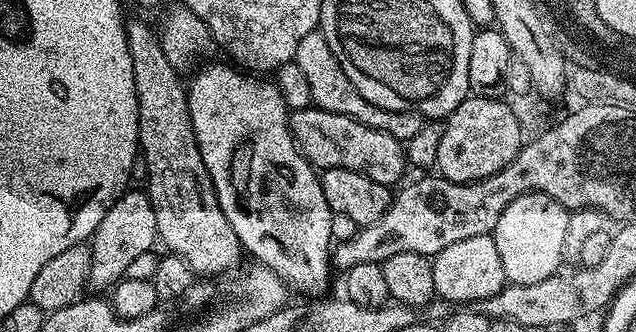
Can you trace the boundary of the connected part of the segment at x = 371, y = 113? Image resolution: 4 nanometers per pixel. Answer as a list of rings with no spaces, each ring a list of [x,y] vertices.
[[[321,30],[308,33],[308,37],[304,37],[304,41],[300,41],[300,45],[296,45],[294,62],[300,65],[300,73],[304,73],[304,81],[308,81],[310,102],[313,106],[332,113],[340,113],[344,117],[352,117],[364,125],[380,129],[403,141],[416,137],[417,131],[421,129],[424,120],[415,111],[380,109],[376,105],[372,105],[372,101],[360,97],[356,85],[352,85],[352,81],[348,81],[348,73],[344,73],[344,69],[340,69],[340,61],[336,61],[332,49],[328,49],[328,41],[324,41]]]

